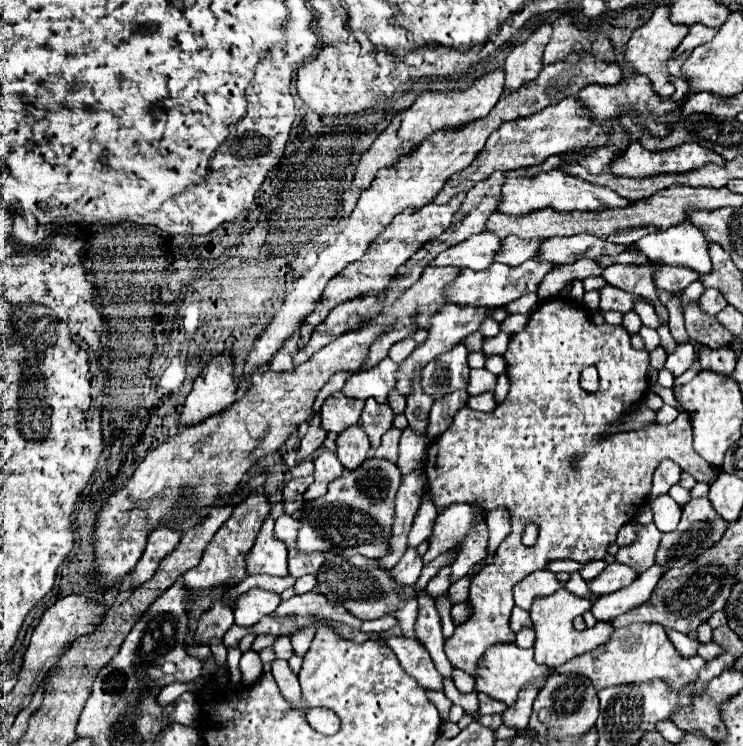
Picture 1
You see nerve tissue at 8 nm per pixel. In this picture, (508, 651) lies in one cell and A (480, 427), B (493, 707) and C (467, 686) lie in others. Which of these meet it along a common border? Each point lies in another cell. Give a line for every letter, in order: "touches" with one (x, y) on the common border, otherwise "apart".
A: touches (486, 649)
B: touches (494, 698)
C: touches (474, 683)

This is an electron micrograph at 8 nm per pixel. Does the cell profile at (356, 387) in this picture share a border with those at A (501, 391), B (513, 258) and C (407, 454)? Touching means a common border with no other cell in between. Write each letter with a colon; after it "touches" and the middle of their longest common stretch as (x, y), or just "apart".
A: apart
B: apart
C: apart

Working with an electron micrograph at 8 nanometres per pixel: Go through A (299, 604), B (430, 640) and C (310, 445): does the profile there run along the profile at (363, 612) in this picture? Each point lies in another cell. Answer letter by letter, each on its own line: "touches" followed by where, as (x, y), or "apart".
A: touches (339, 604)
B: touches (415, 617)
C: apart

